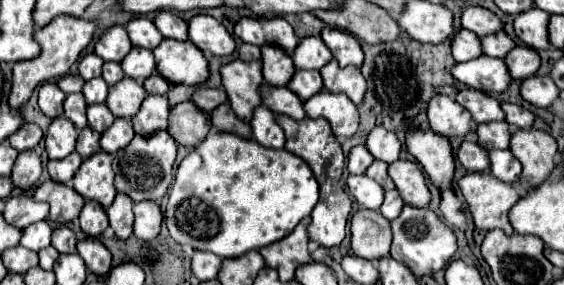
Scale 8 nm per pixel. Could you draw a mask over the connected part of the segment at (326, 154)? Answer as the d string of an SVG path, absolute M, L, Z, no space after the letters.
M280 115L276 121L286 133L286 149L290 153L302 157L310 165L310 169L320 185L320 201L312 211L312 223L308 227L308 235L312 241L318 241L322 247L336 247L342 243L342 239L346 235L346 221L348 221L348 215L352 211L352 201L350 201L350 197L344 191L342 181L340 181L342 171L344 171L342 147L338 143L338 139L332 135L330 123L324 119L304 117L302 121L296 121L296 119L290 119L286 115Z

